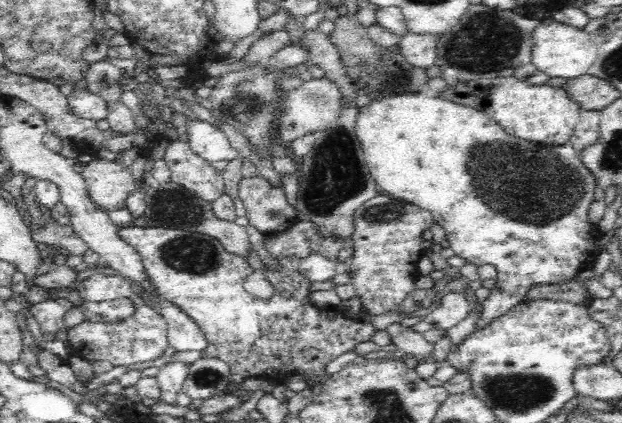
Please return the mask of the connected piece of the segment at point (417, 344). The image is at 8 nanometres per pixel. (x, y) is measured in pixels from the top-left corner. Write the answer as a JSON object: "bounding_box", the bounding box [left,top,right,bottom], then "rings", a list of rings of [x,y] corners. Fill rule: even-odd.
{"bounding_box":[386,322,443,368],"rings":[[[399,322],[392,323],[386,330],[391,334],[392,342],[395,343],[395,346],[407,354],[407,356],[411,356],[418,362],[424,362],[424,360],[432,358],[437,368],[443,365],[438,363],[434,355],[435,343],[428,342],[420,333],[406,329]]]}

